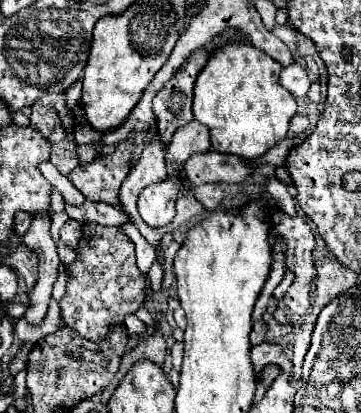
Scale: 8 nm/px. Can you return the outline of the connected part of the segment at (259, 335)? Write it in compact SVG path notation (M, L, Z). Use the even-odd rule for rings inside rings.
M255 321L255 323L253 323L253 329L251 329L251 335L249 335L251 345L263 343L263 341L265 341L265 331L267 331L265 323L263 323L263 321Z

